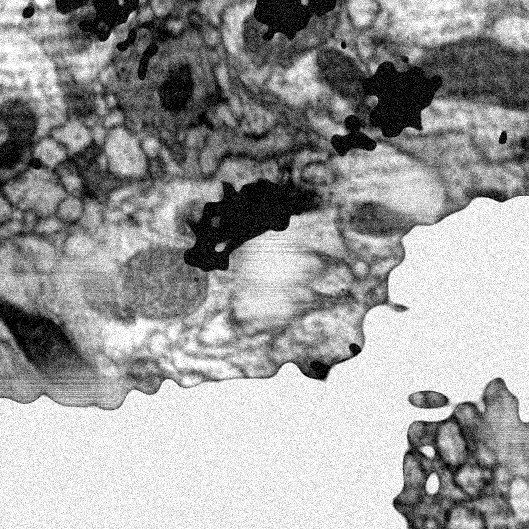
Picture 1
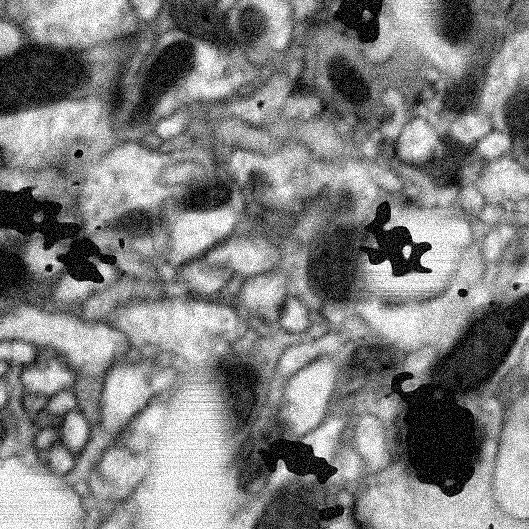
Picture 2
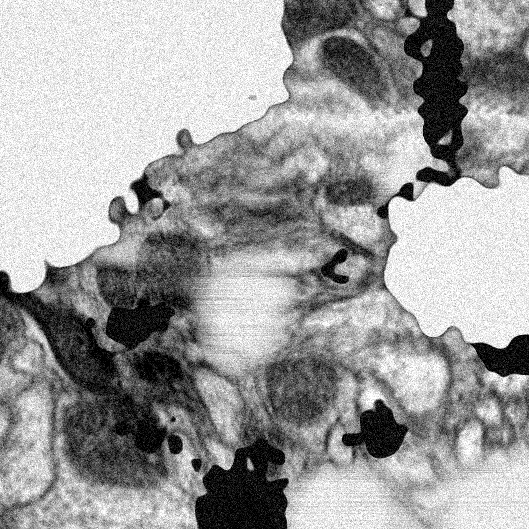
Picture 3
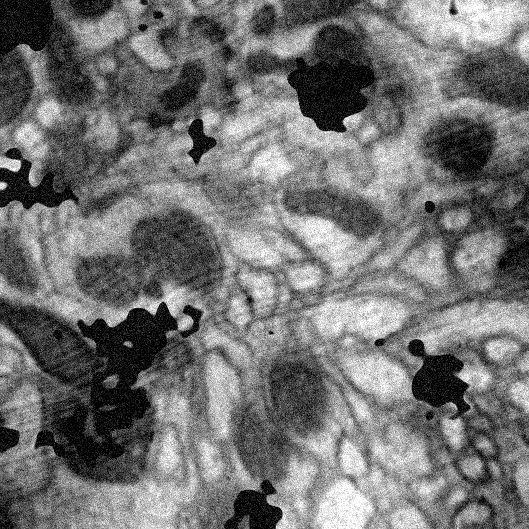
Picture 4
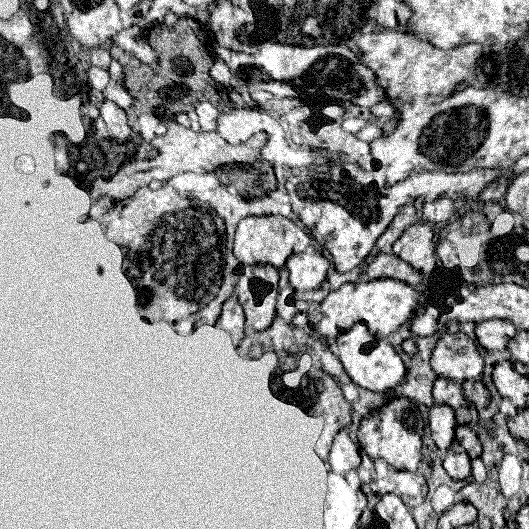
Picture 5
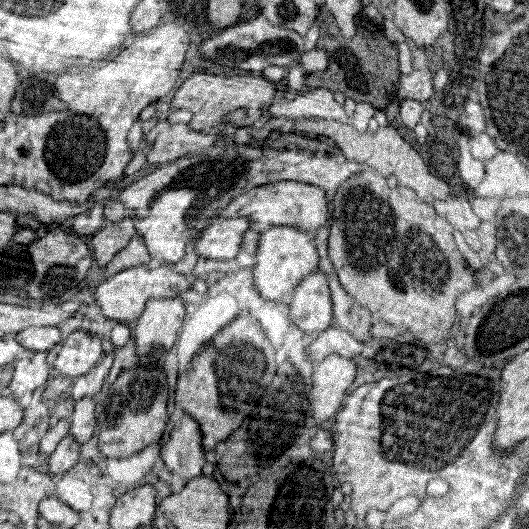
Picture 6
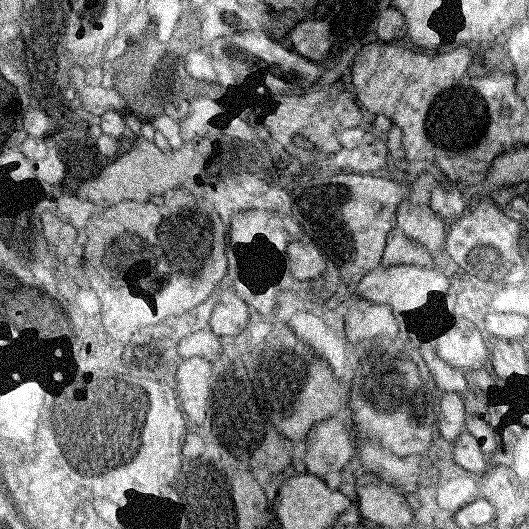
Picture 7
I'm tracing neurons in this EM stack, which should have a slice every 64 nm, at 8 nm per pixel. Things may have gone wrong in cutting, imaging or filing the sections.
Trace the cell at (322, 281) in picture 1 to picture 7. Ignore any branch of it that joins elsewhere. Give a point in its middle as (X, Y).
(306, 262)

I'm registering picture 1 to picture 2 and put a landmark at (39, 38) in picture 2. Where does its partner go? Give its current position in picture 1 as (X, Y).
(475, 33)

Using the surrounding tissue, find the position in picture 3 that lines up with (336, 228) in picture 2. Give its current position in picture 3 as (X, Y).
(182, 237)

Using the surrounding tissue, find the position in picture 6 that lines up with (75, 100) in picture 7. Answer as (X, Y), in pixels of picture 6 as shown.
(439, 84)

